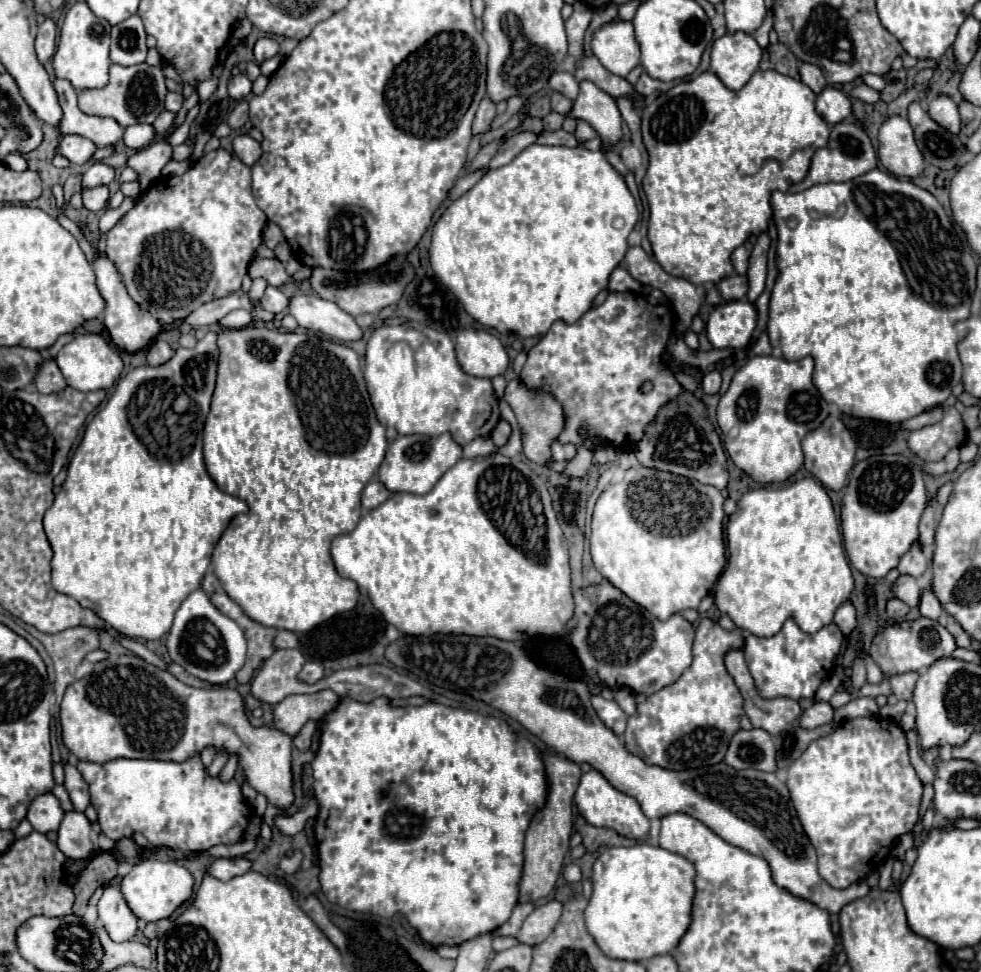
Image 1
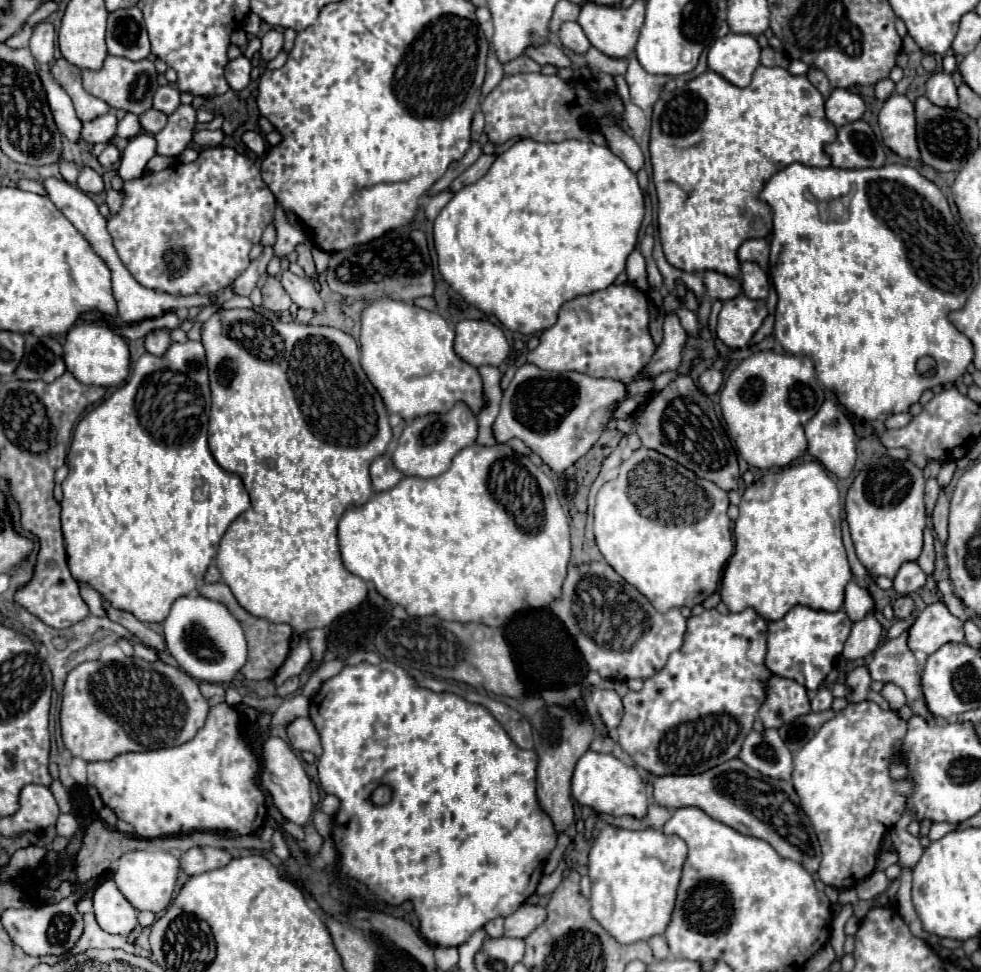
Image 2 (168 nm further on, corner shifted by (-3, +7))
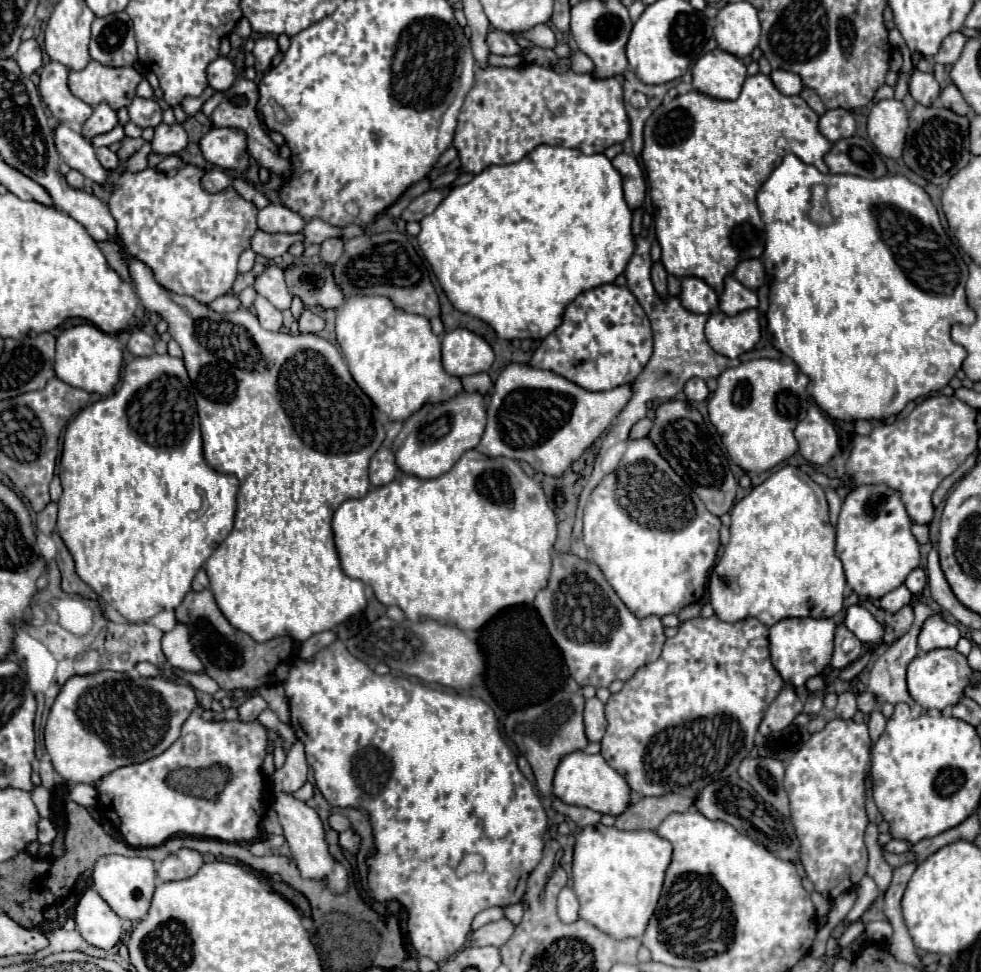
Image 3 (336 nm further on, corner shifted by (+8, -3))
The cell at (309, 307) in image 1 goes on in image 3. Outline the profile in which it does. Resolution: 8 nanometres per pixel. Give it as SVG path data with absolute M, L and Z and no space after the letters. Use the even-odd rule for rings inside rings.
M268 265L254 281L254 289L258 291L258 295L266 297L276 309L284 311L290 309L292 297L288 293L286 287L286 279L284 279L284 271L278 265Z

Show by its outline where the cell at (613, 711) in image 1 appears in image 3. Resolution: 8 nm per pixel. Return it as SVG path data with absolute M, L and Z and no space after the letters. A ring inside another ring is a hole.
M596 697L586 699L584 709L584 727L588 741L600 741L606 731L606 717L604 717L604 703Z

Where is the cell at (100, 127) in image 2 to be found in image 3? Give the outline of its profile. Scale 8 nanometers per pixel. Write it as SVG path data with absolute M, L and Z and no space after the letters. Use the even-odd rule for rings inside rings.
M100 103L100 105L94 109L92 117L84 123L82 135L84 135L86 139L92 139L92 137L96 137L96 135L100 135L100 133L108 133L108 131L114 129L116 125L118 125L118 115L116 115L116 111L114 111L108 103Z

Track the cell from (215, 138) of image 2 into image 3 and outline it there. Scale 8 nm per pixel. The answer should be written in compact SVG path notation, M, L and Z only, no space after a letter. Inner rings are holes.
M214 127L202 137L200 149L204 159L214 167L230 171L246 171L250 165L246 139L248 135L244 131L230 127L220 127L220 129Z

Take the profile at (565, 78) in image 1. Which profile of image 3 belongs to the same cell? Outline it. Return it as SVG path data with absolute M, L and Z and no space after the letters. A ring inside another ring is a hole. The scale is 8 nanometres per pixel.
M490 25L490 31L486 35L486 43L490 43L490 51L496 55L518 55L520 53L520 47L512 39L512 35L504 33L500 29L494 29L492 25Z

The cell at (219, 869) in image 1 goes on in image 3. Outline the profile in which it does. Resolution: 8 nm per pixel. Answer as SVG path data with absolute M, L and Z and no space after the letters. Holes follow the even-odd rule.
M176 851L168 855L156 869L156 875L160 881L178 881L178 879L188 879L192 877L200 865L204 863L202 855L198 851Z

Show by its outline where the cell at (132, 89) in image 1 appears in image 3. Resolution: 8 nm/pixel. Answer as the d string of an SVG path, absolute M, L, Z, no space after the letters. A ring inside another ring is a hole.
M90 61L82 71L70 71L70 91L84 103L96 107L106 101L112 109L128 107L136 97L140 73L134 67L106 67Z

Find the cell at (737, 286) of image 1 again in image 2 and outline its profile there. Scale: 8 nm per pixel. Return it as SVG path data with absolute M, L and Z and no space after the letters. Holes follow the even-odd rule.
M705 271L703 281L705 281L707 295L711 299L727 301L727 299L733 299L741 293L741 281L739 279L731 279L731 277L721 275L717 271Z

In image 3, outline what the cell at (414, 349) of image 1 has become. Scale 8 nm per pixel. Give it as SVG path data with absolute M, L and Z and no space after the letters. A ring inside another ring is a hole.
M352 295L344 301L336 315L336 339L340 343L342 355L348 361L350 373L358 387L366 391L366 395L374 401L374 405L384 411L392 421L406 421L412 413L416 413L424 403L448 401L454 395L462 393L460 379L448 375L442 369L440 361L440 339L432 331L430 321L422 315L406 313L396 309L390 299L382 295Z

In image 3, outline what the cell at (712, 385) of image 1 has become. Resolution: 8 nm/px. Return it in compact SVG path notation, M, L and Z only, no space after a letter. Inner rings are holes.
M690 379L686 385L684 385L684 395L688 397L688 401L704 401L708 397L708 387L706 387L706 381L704 379Z

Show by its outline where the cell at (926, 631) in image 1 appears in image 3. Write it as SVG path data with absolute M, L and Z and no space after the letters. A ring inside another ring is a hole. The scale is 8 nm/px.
M934 615L924 623L924 627L918 635L918 645L922 651L932 651L932 649L940 649L940 647L956 647L960 637L962 635L956 625Z

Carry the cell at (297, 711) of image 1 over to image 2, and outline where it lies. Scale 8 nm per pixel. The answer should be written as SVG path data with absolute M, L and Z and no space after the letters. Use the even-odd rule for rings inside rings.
M293 719L285 729L287 729L287 737L289 737L289 743L293 745L293 749L311 751L317 757L321 755L321 741L319 741L319 733L317 733L313 721Z

